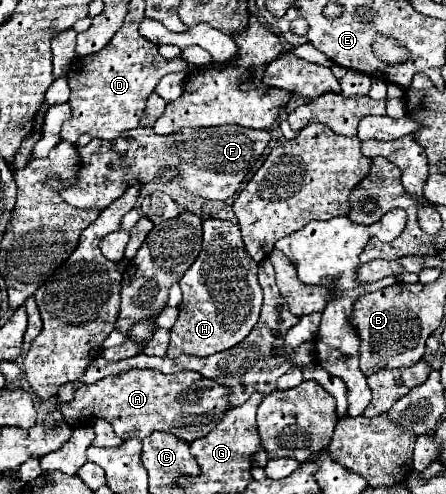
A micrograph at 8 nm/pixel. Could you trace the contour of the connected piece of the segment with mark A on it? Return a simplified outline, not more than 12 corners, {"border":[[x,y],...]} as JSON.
{"border":[[131,369],[81,385],[63,421],[107,419],[121,439],[191,443],[231,409],[193,371]]}

